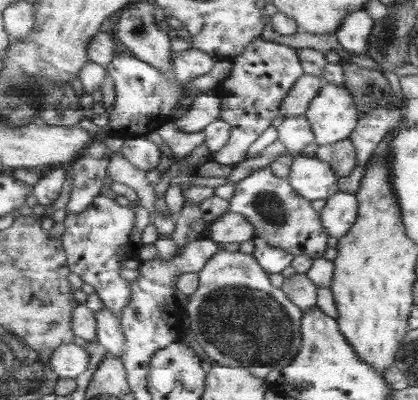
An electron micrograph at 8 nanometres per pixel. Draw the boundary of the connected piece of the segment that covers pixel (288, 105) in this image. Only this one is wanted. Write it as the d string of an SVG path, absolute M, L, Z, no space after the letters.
M306 73L301 80L294 85L292 91L282 105L281 116L285 118L304 116L308 114L315 98L326 82L320 76Z

